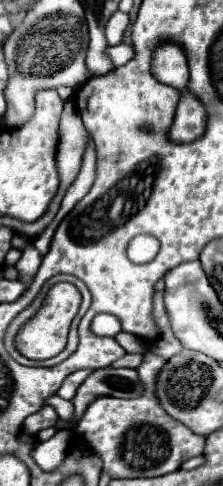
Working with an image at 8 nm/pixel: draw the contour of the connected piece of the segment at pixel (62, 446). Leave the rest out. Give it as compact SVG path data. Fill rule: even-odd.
M58 430L50 440L36 444L32 458L42 470L52 470L52 466L58 466L64 460L68 440L62 442L62 438L72 438L72 434L68 430Z

